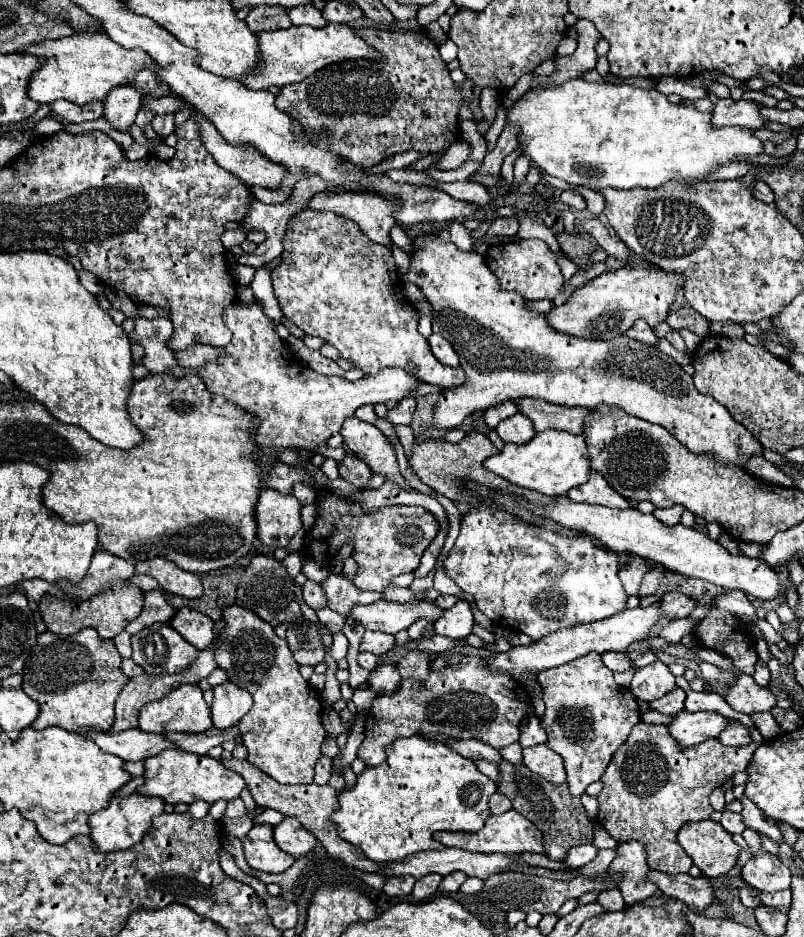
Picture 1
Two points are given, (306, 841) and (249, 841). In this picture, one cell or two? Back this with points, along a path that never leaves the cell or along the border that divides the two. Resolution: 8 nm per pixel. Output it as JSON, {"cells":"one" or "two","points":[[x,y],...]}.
{"cells":"two","points":[[273,827],[273,838],[276,845],[284,853],[289,853],[296,858]]}

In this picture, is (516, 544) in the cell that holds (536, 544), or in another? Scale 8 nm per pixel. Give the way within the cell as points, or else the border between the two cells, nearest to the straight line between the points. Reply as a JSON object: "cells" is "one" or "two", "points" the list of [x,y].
{"cells":"one","points":[[527,542]]}

